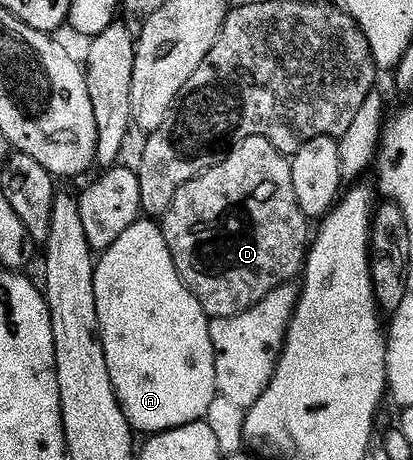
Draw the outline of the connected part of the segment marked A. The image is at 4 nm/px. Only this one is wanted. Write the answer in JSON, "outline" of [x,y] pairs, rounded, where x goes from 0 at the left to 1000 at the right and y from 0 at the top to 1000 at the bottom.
{"outline":[[[334,476],[286,511],[262,533],[249,535],[252,550],[230,561],[223,604],[228,607],[228,667],[237,685],[237,722],[247,763],[257,772],[257,807],[266,807],[266,833],[276,833],[276,850],[295,893],[305,902],[310,922],[322,935],[349,939],[349,946],[387,941],[395,933],[419,933],[433,924],[448,924],[462,915],[482,915],[496,904],[508,872],[525,859],[523,850],[523,809],[518,807],[518,754],[508,746],[508,720],[504,717],[506,687],[479,659],[475,643],[462,637],[446,611],[431,598],[431,589],[416,570],[416,541],[402,513],[400,500],[375,489],[375,478]]]}

